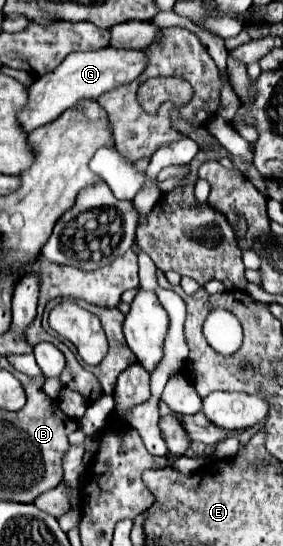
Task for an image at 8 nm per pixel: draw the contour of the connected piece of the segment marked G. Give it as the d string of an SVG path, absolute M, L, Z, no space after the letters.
M107 46L107 48L101 48L101 50L95 50L95 52L73 52L69 54L63 64L37 78L33 82L33 86L29 88L29 104L19 112L19 122L21 126L31 132L47 122L53 122L59 114L63 114L67 108L75 106L79 100L97 100L101 94L113 90L113 88L119 88L127 82L133 82L135 78L139 78L139 74L145 70L145 52L143 50L121 50L121 48L113 48L113 46Z

